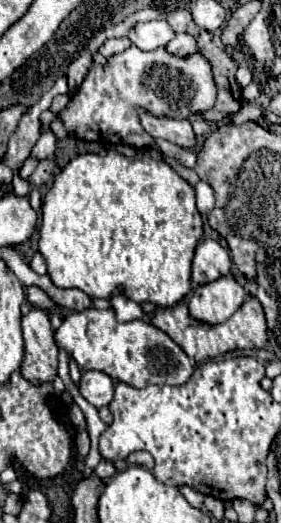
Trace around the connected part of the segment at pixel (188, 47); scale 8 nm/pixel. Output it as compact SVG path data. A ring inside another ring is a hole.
M178 33L178 35L166 45L166 51L168 51L170 55L176 55L176 57L188 57L188 55L196 53L198 47L196 47L194 37L190 37L188 33Z

